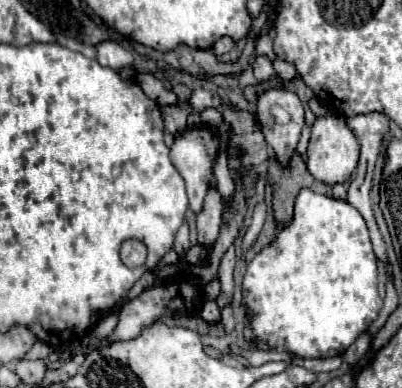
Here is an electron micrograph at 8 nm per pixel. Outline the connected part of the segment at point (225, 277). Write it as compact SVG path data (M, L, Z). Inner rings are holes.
M229 246L229 250L225 252L225 256L221 258L221 264L219 264L221 294L217 298L217 304L221 310L225 306L229 306L231 298L233 298L233 266L235 266L235 246Z

